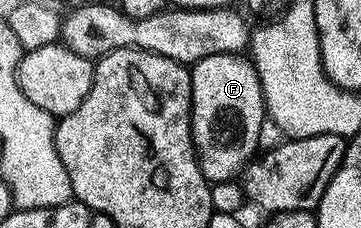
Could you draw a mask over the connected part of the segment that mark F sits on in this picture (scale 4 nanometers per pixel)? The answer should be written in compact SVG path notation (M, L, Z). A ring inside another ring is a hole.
M211 54L201 60L195 61L191 65L192 73L192 147L196 149L196 161L202 170L202 174L210 182L215 181L235 181L237 177L243 173L248 167L250 161L257 155L260 144L260 131L264 128L264 120L266 124L266 109L264 107L264 92L260 89L260 79L256 73L256 66L251 59L243 58L238 54Z

